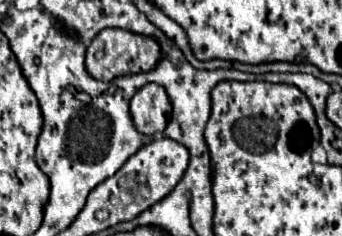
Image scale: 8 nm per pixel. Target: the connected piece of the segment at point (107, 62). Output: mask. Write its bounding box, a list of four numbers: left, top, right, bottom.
[86,28,160,82]

